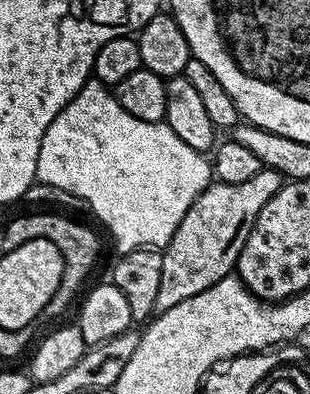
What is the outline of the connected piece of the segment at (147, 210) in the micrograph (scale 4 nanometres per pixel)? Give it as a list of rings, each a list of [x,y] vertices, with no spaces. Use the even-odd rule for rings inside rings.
[[[89,80],[77,92],[77,96],[73,96],[73,100],[69,100],[65,104],[65,108],[61,108],[61,112],[57,112],[57,116],[53,120],[53,124],[49,124],[49,128],[45,128],[45,136],[41,136],[41,152],[37,152],[37,172],[36,179],[44,186],[52,186],[53,188],[61,188],[65,192],[69,192],[76,200],[87,201],[87,206],[107,225],[109,233],[115,237],[115,242],[119,246],[126,247],[127,234],[155,234],[159,230],[159,214],[175,214],[181,216],[185,212],[189,212],[189,208],[193,204],[193,200],[209,185],[213,178],[213,166],[210,161],[207,162],[202,153],[193,148],[189,148],[189,144],[185,144],[185,140],[181,140],[181,136],[177,136],[177,132],[173,132],[173,128],[167,126],[166,121],[162,122],[146,122],[145,120],[137,120],[137,116],[129,116],[129,112],[125,112],[125,108],[121,108],[121,104],[117,104],[114,93],[108,87],[104,86],[98,80]]]

